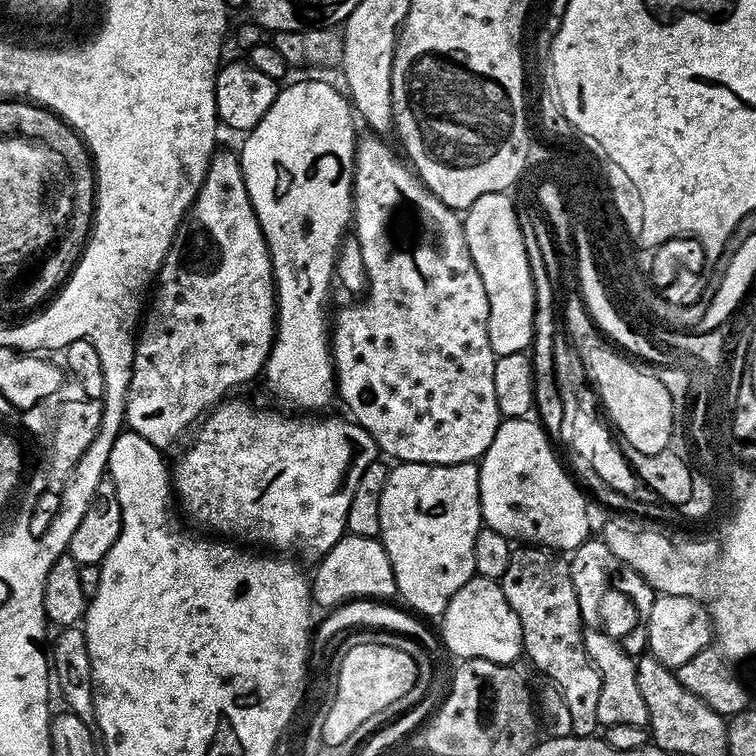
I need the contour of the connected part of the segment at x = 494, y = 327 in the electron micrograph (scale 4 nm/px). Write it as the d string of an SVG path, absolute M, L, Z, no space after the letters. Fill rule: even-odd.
M508 192L482 194L482 198L469 206L462 216L464 241L482 278L482 286L486 286L486 298L490 306L490 346L497 356L518 354L531 345L536 313L530 262L526 262L526 250L522 246L522 234L518 230L517 205L512 204L510 197Z

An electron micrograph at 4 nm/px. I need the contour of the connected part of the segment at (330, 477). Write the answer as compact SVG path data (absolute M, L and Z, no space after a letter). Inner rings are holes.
M225 399L223 402L215 405L203 417L202 423L195 429L195 432L197 432L196 437L192 440L192 445L181 454L176 468L174 464L174 467L171 469L172 487L179 507L180 504L184 507L185 514L194 523L205 524L212 532L221 532L219 534L221 537L231 538L236 542L249 540L252 544L265 544L268 547L265 549L268 550L297 548L306 559L312 560L311 562L319 561L320 557L326 555L348 532L346 514L350 514L350 502L354 499L354 490L358 490L358 478L362 478L362 470L366 470L366 466L370 466L378 459L378 449L374 438L361 424L357 424L348 418L339 420L336 416L324 416L328 414L304 414L302 415L304 417L298 416L300 414L283 416L280 412L271 412L268 408L251 408L244 400L232 399Z

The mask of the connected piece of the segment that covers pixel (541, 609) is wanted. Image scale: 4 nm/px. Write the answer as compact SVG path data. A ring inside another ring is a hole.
M520 546L513 551L510 566L506 566L506 574L498 581L506 594L506 602L518 614L518 622L522 626L524 639L523 655L544 676L549 676L551 687L562 694L562 702L566 702L566 710L570 710L570 726L572 735L592 738L601 727L598 722L598 693L602 690L602 682L598 670L590 662L584 649L584 628L578 610L578 594L574 594L574 582L570 574L570 563L561 553L539 546Z

